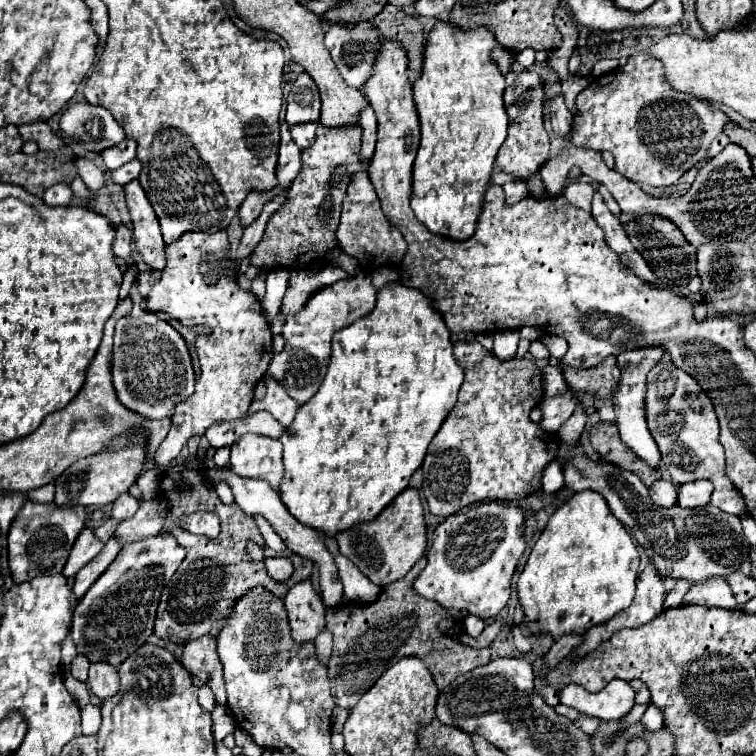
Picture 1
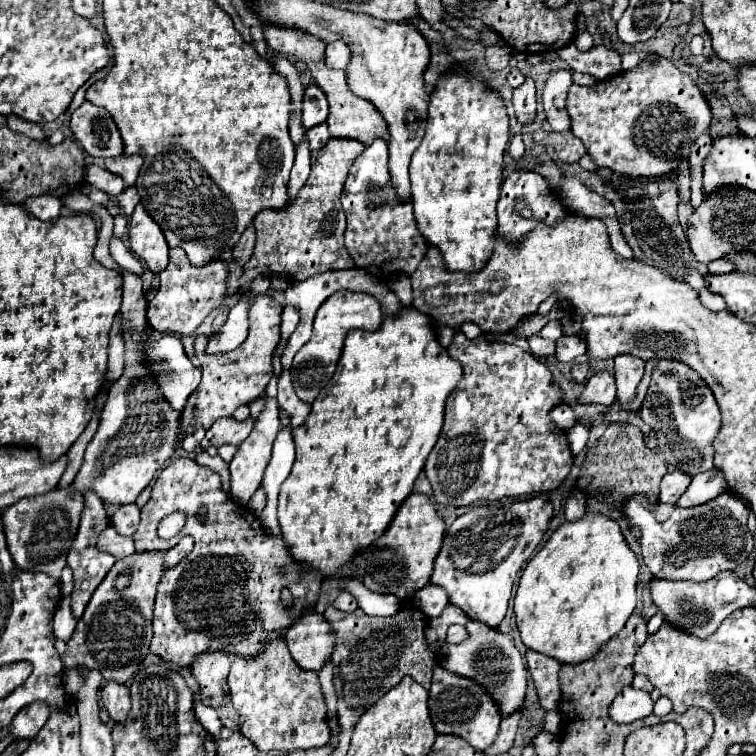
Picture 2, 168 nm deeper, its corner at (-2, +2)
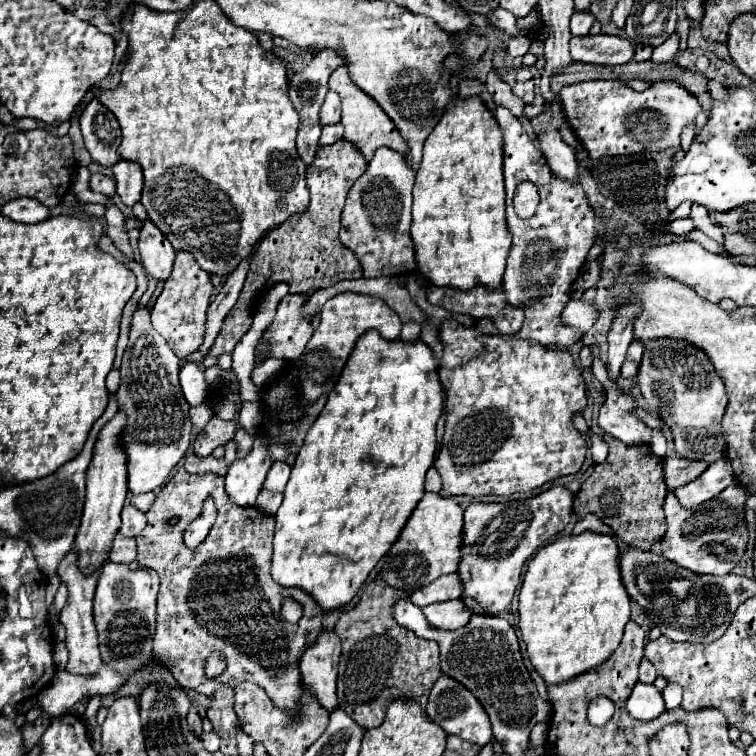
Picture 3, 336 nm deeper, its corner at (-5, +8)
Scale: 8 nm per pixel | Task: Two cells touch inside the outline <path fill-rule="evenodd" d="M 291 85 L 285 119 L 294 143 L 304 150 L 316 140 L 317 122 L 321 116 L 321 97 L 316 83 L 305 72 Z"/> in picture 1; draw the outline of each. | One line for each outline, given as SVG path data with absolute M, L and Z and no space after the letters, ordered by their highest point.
M302 72L291 85L286 101L286 122L289 125L319 122L321 97L316 83Z
M317 122L289 125L289 130L294 143L304 150L311 147L316 140Z

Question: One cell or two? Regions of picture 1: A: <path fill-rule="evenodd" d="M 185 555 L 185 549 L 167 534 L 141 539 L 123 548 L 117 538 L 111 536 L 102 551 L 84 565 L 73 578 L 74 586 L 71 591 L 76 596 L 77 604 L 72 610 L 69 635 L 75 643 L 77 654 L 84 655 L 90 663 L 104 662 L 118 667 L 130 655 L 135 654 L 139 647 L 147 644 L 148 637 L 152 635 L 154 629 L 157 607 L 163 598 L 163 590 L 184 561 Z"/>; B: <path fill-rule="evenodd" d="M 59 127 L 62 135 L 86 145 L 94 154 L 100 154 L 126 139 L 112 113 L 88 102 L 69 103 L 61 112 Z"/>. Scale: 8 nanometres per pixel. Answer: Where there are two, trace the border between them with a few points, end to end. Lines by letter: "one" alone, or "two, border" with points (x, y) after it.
A: two, border (121, 548), (98, 576), (77, 602)
B: one

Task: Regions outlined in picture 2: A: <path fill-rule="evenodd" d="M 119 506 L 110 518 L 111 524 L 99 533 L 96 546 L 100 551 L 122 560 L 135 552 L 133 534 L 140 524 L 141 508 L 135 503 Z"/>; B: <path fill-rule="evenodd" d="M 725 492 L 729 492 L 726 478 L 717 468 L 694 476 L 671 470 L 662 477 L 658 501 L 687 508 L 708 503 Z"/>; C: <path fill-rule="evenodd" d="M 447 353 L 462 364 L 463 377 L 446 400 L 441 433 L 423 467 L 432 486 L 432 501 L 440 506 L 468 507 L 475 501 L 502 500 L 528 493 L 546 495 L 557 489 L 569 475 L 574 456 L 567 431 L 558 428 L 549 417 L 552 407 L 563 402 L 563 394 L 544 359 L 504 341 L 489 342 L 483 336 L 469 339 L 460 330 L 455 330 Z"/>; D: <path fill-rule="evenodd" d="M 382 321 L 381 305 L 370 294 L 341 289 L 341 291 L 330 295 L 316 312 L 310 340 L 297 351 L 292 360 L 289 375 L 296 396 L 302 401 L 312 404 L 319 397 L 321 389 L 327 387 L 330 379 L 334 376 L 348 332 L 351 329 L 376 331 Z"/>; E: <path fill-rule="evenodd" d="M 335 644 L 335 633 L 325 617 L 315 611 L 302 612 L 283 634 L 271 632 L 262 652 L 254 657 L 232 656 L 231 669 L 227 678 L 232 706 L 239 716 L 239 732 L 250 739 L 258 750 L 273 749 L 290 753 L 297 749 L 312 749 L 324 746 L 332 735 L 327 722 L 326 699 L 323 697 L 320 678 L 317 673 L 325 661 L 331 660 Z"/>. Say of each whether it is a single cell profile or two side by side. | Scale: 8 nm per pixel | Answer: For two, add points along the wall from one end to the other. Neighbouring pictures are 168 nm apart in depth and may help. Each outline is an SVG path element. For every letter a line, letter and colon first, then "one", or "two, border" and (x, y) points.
A: two, border (110, 524), (122, 535), (132, 536)
B: two, border (692, 476), (689, 485), (679, 497), (677, 503)
C: one
D: one
E: two, border (283, 634), (282, 638), (285, 641), (291, 658), (299, 666), (316, 672)

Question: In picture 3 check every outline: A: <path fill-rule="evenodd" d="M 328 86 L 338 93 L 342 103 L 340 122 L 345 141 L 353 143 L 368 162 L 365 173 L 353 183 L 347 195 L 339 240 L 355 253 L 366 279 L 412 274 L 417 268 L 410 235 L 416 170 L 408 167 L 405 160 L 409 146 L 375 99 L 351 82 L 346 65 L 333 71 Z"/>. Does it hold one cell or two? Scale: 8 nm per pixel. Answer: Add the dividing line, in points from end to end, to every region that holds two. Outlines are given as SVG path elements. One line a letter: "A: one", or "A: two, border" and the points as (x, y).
A: two, border (404, 156), (392, 148), (381, 146), (372, 154), (368, 162)

